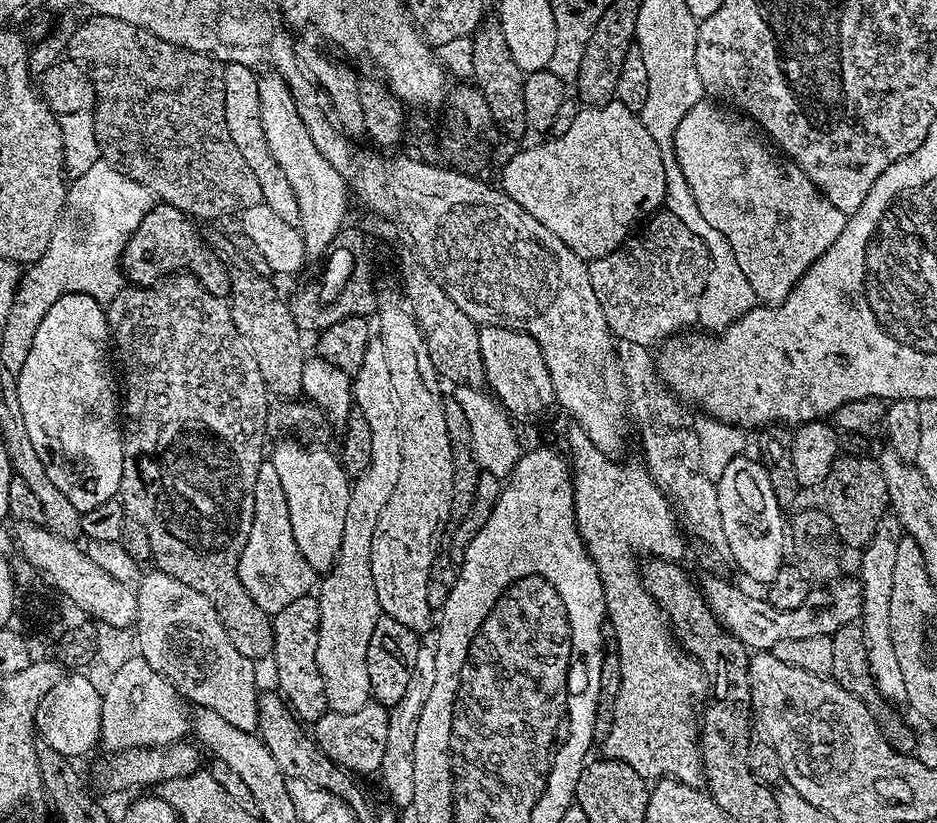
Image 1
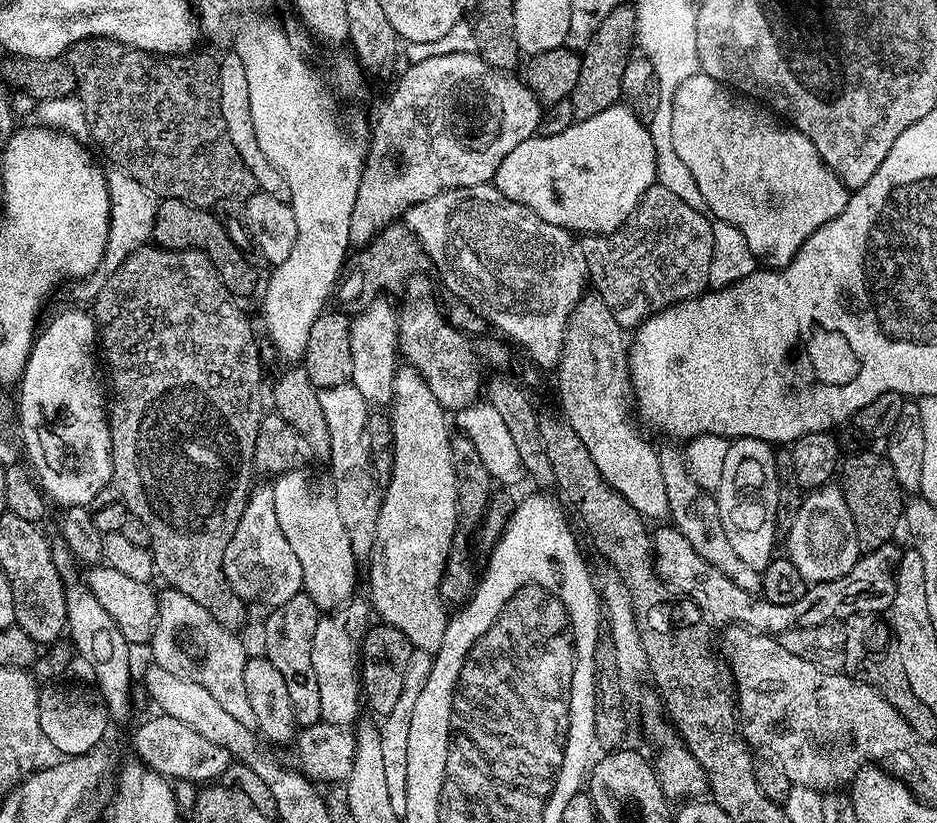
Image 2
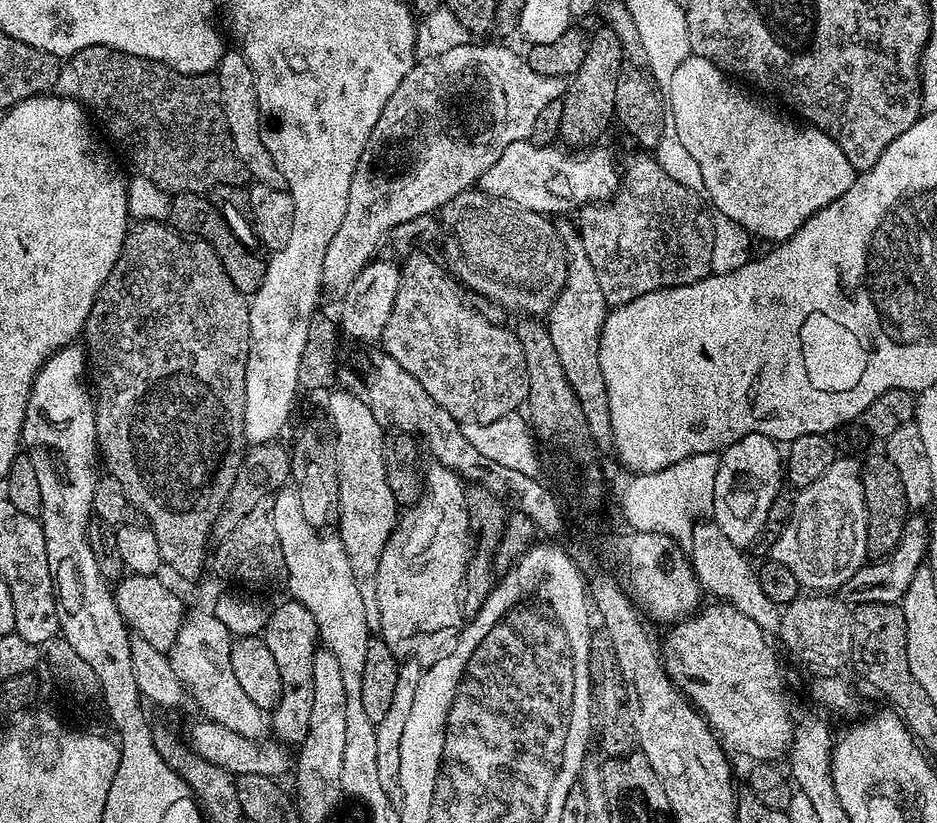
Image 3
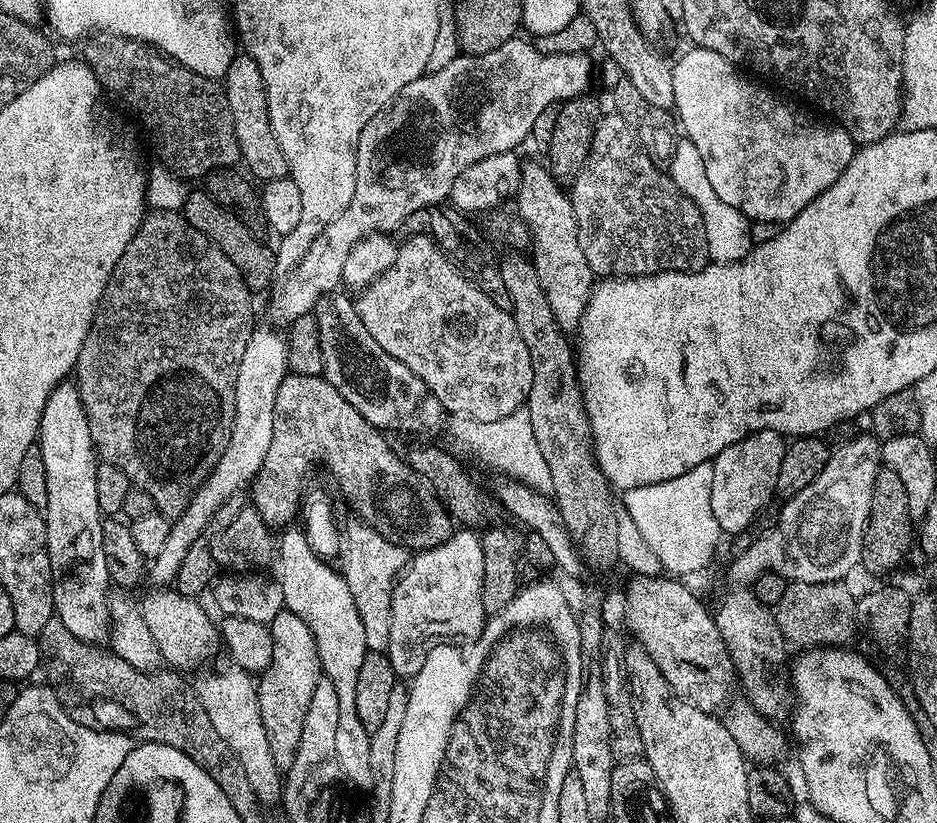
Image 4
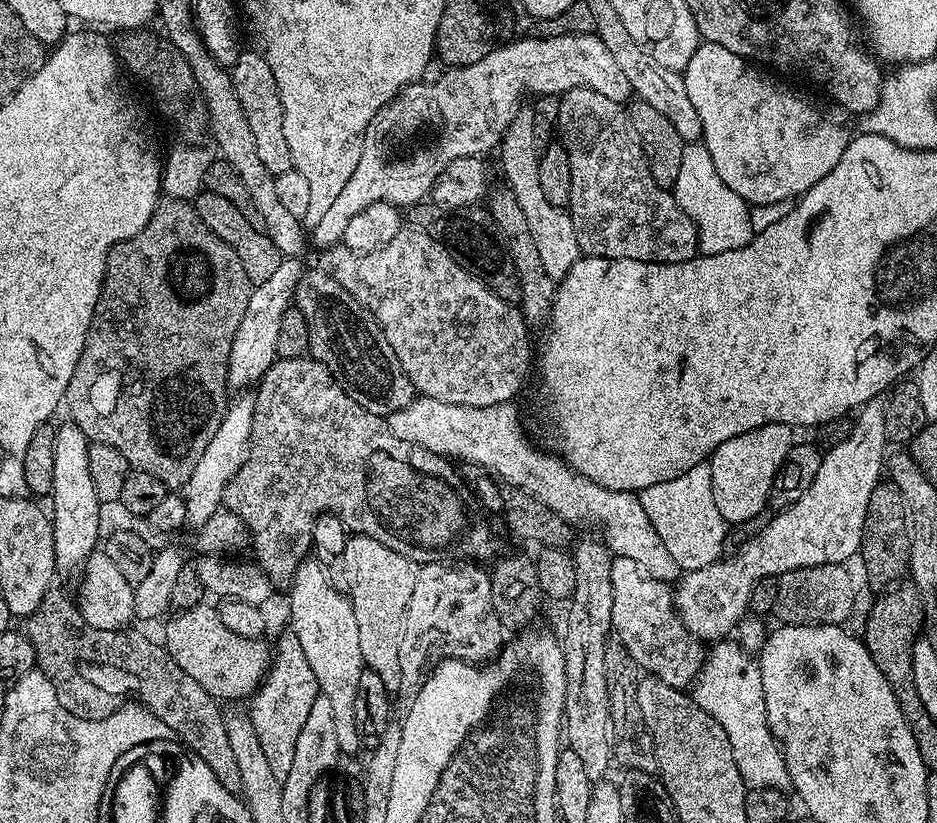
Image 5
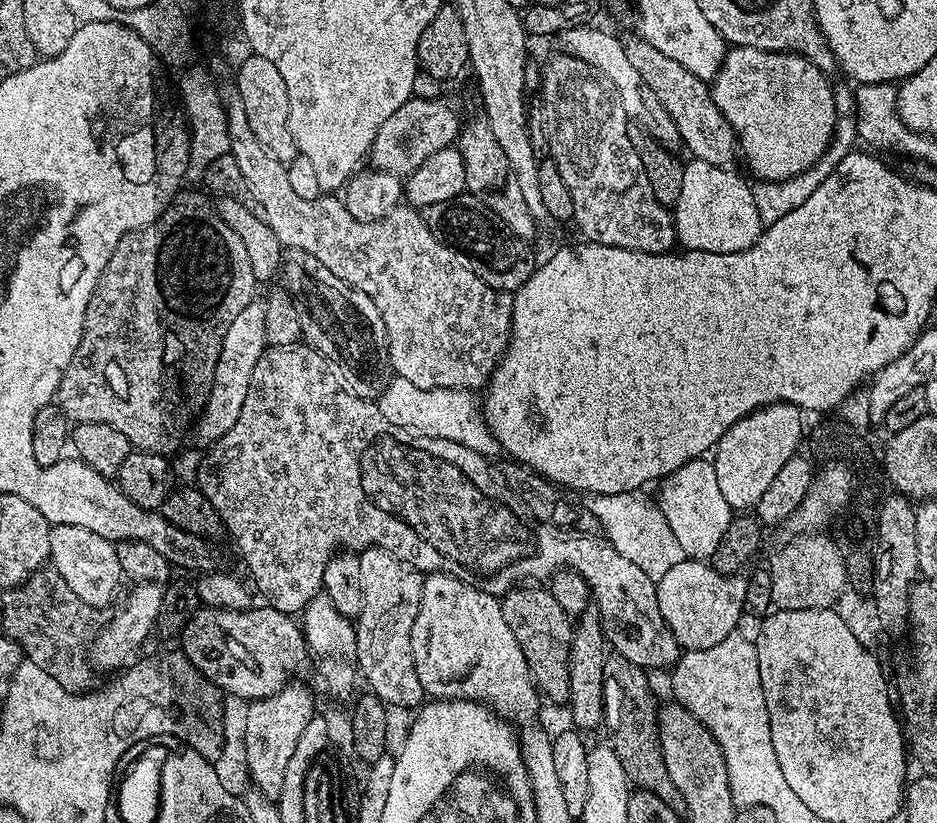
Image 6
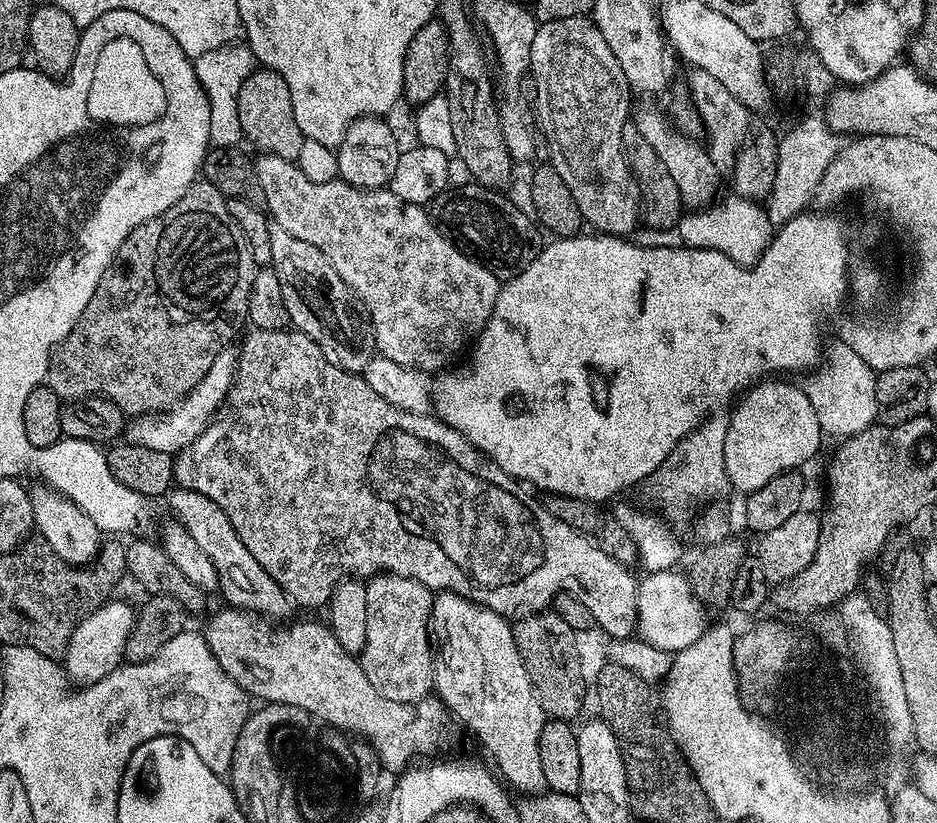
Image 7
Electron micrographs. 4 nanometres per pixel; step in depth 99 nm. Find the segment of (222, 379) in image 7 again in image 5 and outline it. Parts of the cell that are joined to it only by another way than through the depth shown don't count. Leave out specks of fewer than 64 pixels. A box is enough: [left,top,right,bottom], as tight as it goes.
[228,258,302,390]

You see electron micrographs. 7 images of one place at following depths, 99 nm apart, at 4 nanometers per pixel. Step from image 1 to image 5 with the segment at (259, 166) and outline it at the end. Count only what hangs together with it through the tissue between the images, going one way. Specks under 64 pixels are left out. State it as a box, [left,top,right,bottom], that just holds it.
[230,50,293,176]

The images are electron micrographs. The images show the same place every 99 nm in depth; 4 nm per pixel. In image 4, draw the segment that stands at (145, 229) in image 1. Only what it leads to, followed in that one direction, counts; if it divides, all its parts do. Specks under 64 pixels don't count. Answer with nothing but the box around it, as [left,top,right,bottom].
[182,190,278,294]

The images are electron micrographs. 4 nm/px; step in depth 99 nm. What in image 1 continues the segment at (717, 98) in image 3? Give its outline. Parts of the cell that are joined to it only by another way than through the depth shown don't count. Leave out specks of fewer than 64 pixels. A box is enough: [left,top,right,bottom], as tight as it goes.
[675,102,849,306]

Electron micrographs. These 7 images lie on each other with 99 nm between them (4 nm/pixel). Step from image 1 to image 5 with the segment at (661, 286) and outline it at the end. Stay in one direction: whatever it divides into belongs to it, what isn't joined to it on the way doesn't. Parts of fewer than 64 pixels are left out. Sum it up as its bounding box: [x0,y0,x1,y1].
[554,88,698,264]

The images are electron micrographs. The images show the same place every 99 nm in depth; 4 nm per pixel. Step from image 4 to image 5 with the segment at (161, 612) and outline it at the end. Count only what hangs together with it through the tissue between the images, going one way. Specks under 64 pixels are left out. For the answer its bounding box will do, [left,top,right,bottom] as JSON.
[162,602,270,702]

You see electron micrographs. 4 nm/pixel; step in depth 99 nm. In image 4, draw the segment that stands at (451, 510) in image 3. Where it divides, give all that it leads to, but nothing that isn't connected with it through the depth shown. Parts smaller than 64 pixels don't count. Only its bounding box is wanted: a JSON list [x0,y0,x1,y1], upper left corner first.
[386,530,486,678]

